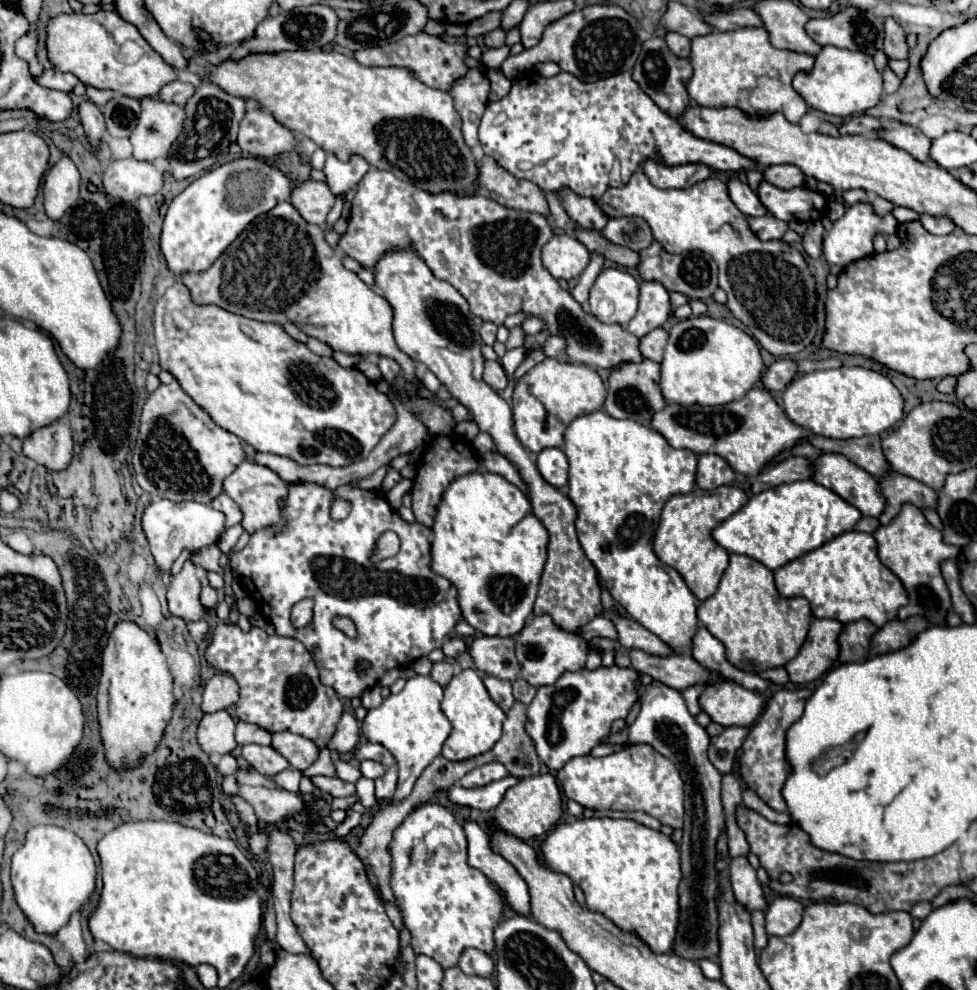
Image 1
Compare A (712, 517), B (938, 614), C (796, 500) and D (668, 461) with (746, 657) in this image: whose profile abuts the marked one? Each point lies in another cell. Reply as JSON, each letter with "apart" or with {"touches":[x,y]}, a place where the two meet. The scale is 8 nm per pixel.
{"A":{"touches":[719,581]},"B":"apart","C":{"touches":[753,558]},"D":{"touches":[697,615]}}

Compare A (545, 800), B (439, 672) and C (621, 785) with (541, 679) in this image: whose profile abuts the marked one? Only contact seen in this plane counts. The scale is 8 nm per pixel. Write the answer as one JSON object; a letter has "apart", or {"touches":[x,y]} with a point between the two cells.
{"A":"apart","B":"apart","C":"apart"}

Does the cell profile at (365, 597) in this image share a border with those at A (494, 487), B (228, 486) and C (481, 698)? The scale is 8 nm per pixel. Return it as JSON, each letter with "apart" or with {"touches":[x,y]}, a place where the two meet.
{"A":{"touches":[443,576]},"B":{"touches":[279,512]},"C":"apart"}

